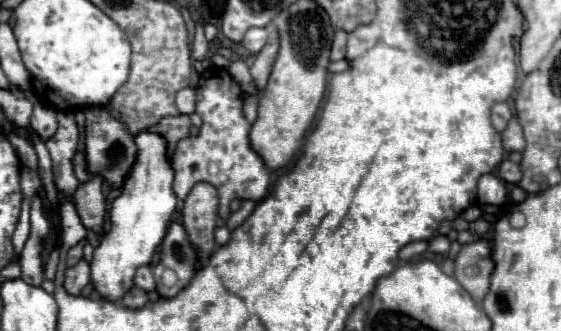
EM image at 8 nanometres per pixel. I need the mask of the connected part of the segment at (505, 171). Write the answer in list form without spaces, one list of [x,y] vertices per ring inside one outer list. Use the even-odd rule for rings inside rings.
[[[504,159],[504,161],[500,163],[498,175],[500,175],[500,179],[504,179],[504,181],[508,181],[508,183],[514,183],[514,185],[520,183],[520,179],[522,179],[520,167],[518,167],[516,163],[512,163],[510,159]]]

